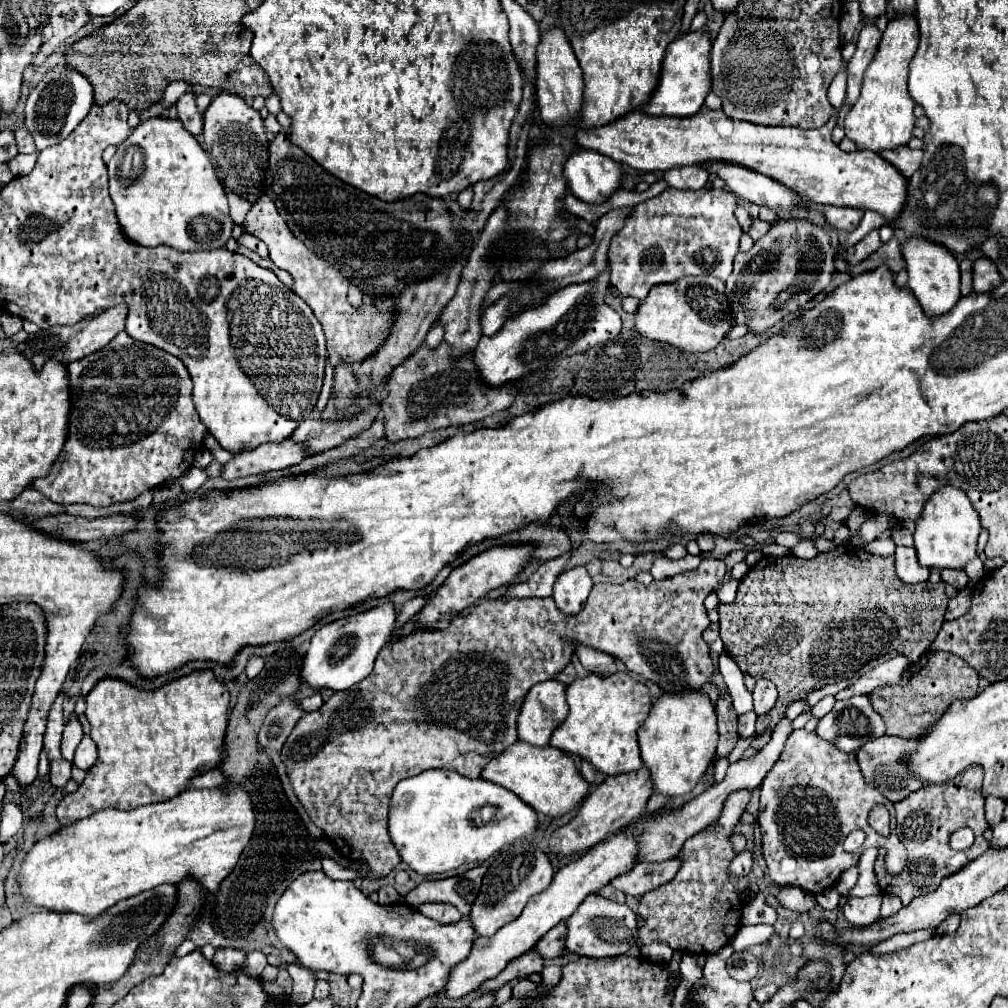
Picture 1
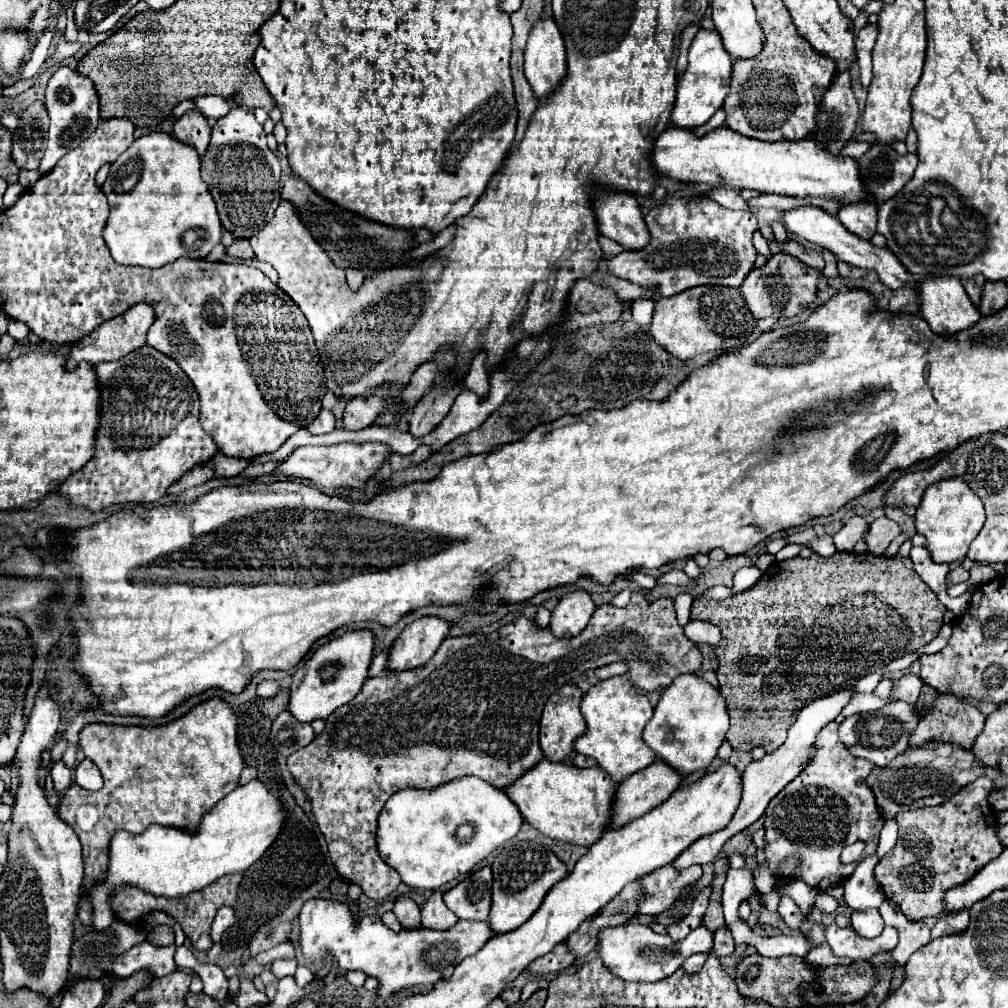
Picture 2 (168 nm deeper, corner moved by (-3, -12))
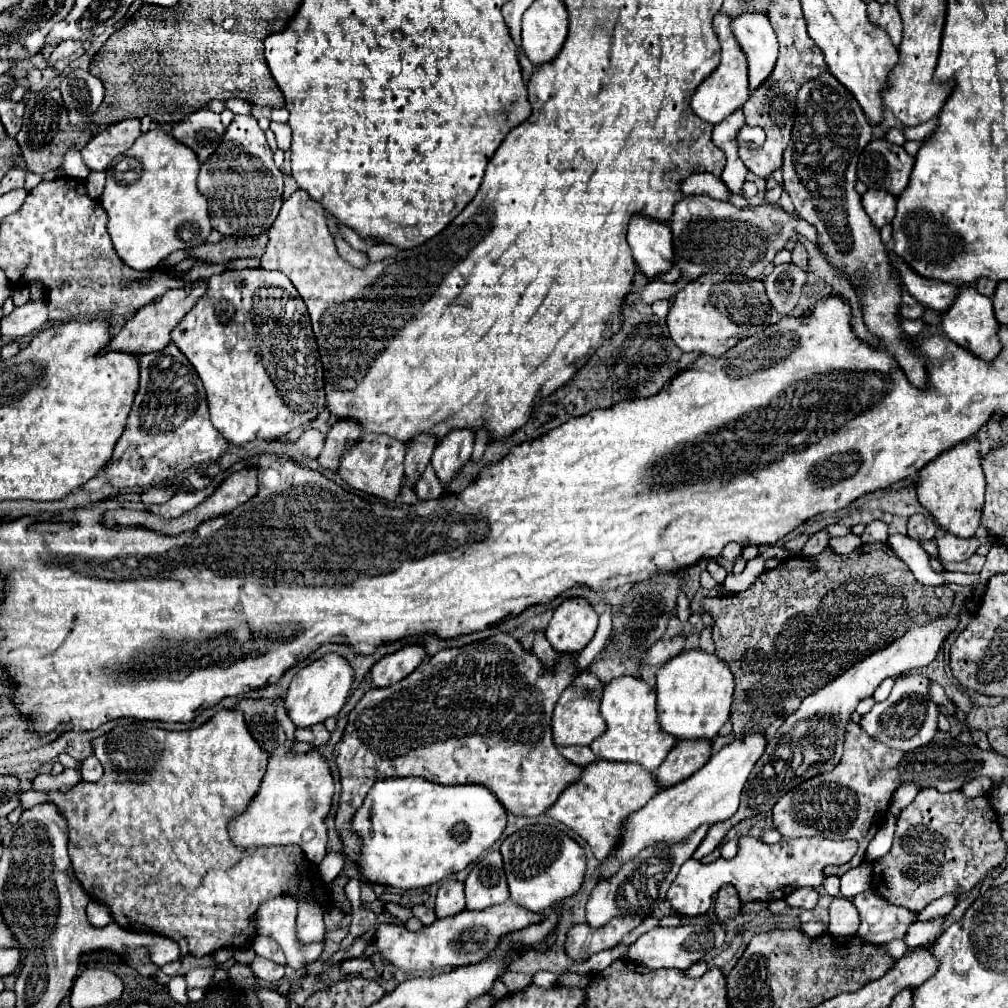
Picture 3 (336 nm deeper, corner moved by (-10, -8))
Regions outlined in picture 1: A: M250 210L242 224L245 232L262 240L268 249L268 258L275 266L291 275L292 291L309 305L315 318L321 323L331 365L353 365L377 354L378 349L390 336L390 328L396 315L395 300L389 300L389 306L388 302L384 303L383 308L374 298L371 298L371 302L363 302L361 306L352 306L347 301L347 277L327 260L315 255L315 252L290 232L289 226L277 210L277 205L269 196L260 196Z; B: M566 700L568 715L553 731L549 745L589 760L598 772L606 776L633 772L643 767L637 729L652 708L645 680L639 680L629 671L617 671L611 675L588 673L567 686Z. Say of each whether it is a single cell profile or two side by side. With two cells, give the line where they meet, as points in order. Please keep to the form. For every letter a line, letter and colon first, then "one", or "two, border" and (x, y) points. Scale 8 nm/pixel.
A: one
B: one

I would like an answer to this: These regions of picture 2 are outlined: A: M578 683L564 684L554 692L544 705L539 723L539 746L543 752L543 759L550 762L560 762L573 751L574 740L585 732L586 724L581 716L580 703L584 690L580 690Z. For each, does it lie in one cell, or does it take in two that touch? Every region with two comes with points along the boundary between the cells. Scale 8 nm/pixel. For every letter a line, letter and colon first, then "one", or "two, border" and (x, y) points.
A: one

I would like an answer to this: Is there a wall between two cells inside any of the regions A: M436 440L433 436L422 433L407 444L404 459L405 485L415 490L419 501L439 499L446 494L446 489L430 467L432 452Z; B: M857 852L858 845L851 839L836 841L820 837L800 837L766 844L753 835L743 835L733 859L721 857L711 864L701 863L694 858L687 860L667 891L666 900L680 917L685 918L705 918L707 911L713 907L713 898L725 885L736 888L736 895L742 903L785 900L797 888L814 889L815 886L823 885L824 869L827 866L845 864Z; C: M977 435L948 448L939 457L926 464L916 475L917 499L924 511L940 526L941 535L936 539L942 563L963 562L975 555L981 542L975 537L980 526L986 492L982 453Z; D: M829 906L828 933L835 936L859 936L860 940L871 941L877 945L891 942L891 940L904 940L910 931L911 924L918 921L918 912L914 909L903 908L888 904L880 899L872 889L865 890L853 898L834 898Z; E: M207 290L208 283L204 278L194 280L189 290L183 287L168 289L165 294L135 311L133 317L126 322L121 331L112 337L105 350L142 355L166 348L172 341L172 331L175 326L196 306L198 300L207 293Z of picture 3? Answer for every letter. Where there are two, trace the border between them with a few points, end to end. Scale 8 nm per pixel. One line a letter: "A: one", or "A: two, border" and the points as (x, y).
A: two, border (429, 465), (423, 470), (413, 488)
B: one
C: two, border (941, 532), (951, 531), (960, 537), (974, 536)
D: two, border (850, 898), (859, 917), (856, 935)
E: one

